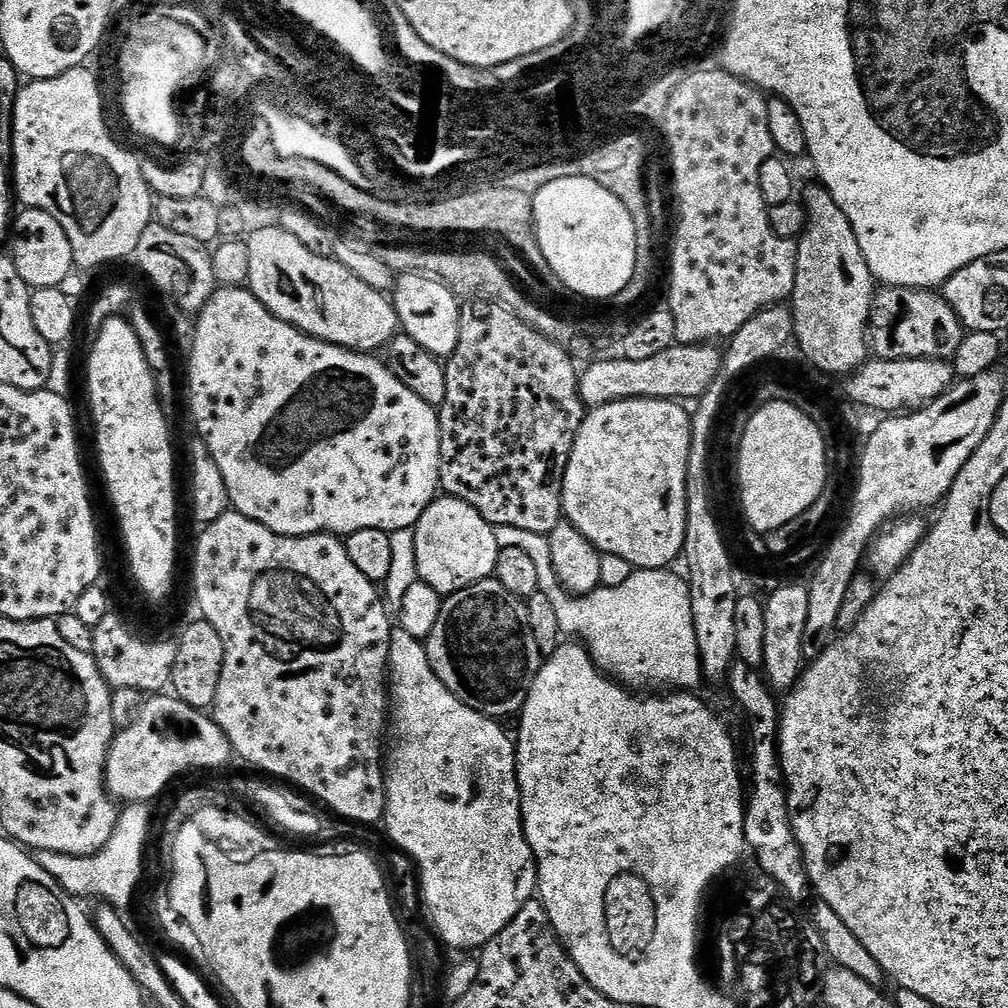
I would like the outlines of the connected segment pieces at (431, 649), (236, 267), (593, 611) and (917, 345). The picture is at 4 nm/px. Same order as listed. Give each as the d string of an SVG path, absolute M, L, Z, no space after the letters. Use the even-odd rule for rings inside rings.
M495 578L466 586L452 596L443 597L443 602L438 622L434 625L434 630L430 630L426 641L428 661L434 674L438 674L442 686L446 686L450 694L484 716L515 717L524 707L528 691L532 688L542 663L538 642L534 642L534 634L530 630L527 603L521 597L510 594L510 590L506 590L506 586L502 586Z
M281 226L257 227L247 239L220 240L211 249L210 255L214 278L219 287L242 288L247 285L258 298L258 302L266 306L266 310L308 336L325 340L327 344L337 344L339 348L351 348L354 352L372 354L377 351L375 348L383 349L388 341L397 335L396 312L391 299L385 293L366 286L362 278L350 274L350 270L346 270L346 266L342 266L334 258L312 254L302 242L298 242L296 237Z
M515 526L496 528L496 540L501 546L518 546L533 560L540 579L540 591L550 598L558 614L558 626L565 637L575 638L591 654L597 668L609 678L624 680L700 680L700 655L694 638L694 614L690 610L688 581L676 570L668 568L642 568L633 571L631 578L622 586L595 588L585 596L574 596L560 587L550 562L550 542L542 534L530 534L530 530L517 530Z
M887 286L881 287L875 293L873 298L872 309L869 314L868 322L868 342L871 351L874 353L875 359L878 360L905 360L906 358L926 358L927 360L946 360L951 361L952 356L958 350L958 345L962 343L966 329L960 322L960 316L950 307L944 300L943 295L939 291L929 290L927 288L890 288Z

